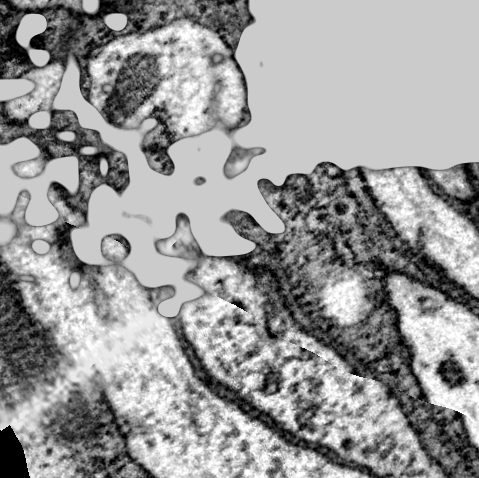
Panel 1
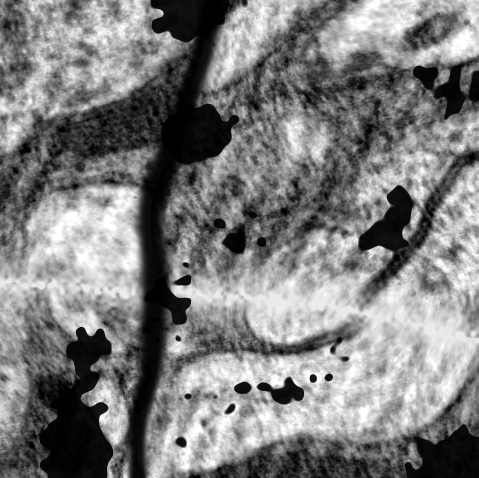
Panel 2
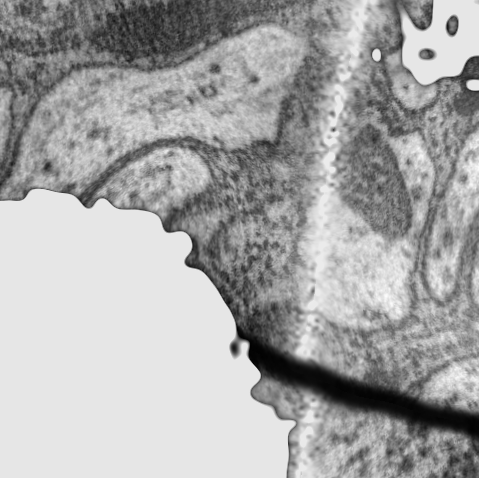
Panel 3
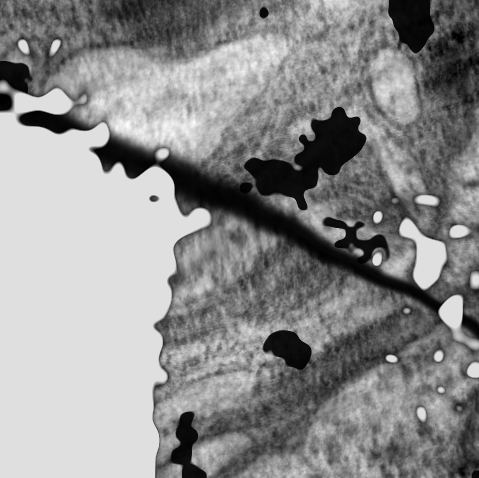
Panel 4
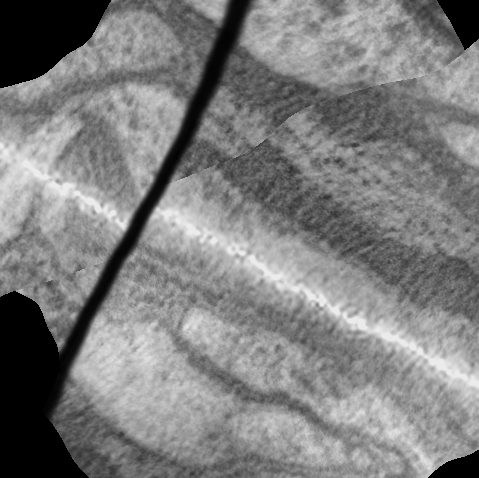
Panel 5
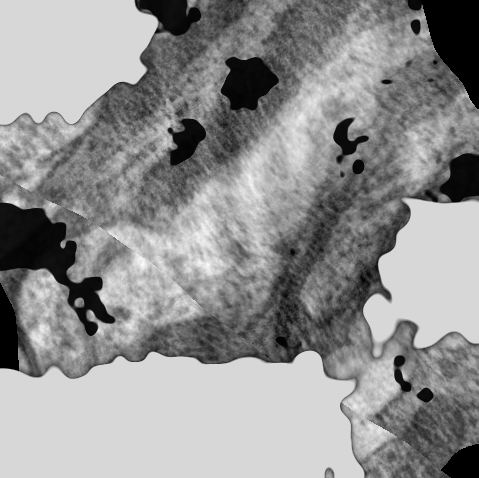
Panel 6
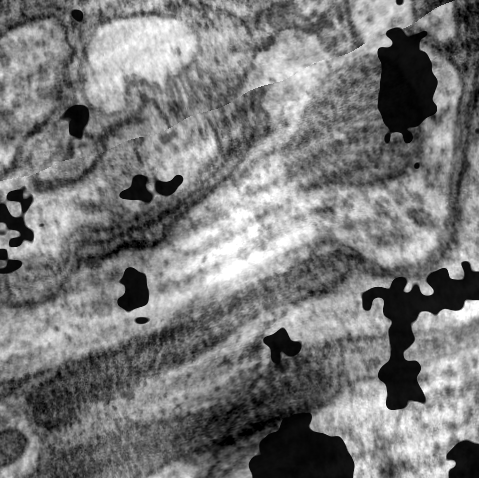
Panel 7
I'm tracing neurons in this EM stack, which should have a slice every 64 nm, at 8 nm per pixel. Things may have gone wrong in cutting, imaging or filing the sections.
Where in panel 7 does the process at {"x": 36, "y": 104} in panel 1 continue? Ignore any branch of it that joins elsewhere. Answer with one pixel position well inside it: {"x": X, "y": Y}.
{"x": 386, "y": 16}

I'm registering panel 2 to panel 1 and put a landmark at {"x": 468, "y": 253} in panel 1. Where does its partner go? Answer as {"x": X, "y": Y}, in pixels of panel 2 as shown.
{"x": 268, "y": 1}

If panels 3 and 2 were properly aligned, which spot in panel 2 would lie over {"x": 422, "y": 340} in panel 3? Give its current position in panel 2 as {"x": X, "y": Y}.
{"x": 41, "y": 179}

